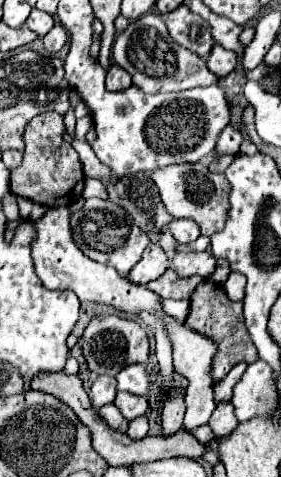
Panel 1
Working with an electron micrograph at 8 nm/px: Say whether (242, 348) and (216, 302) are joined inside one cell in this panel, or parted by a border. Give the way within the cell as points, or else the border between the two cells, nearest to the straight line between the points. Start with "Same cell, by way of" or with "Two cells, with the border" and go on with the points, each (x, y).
Same cell, by way of (231, 322)

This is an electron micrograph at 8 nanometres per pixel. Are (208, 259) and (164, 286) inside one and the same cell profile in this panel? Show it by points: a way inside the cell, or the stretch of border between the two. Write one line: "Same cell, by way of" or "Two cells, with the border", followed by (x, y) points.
Two cells, with the border (171, 267), (176, 271), (176, 274), (180, 278), (189, 278), (191, 276), (198, 275), (204, 279)

